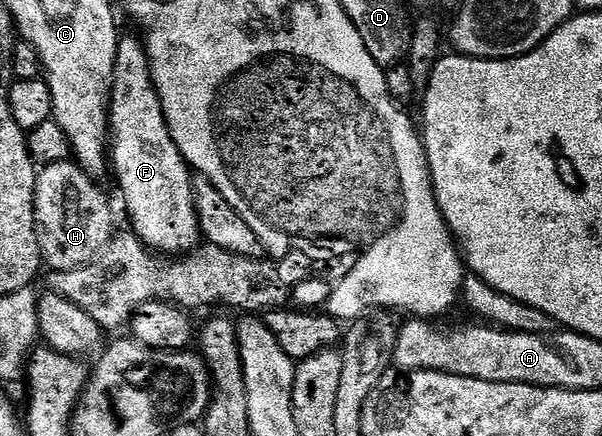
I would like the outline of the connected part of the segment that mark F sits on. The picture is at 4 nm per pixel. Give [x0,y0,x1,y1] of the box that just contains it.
[109,36,200,256]

